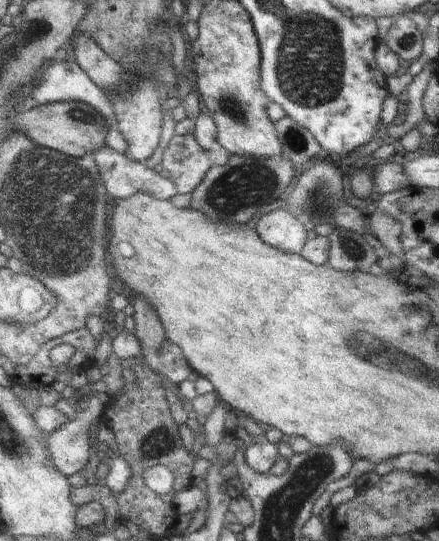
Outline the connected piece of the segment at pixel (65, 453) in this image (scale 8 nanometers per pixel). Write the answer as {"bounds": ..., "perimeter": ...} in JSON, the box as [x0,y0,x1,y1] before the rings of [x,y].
{"bounds":[47,390,111,479],"perimeter":[[[98,390],[89,401],[93,409],[83,411],[75,420],[63,423],[47,433],[51,467],[65,475],[67,479],[89,463],[91,445],[87,439],[87,430],[99,422],[100,416],[111,403],[107,391],[104,390]]]}

